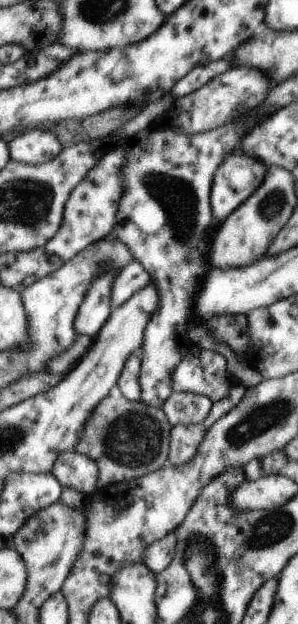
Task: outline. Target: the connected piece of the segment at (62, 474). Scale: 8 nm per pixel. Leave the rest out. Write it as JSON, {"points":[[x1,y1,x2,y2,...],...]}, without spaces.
{"points":[[66,451,58,457,53,473,64,489,74,489,92,496,99,488,98,463,86,454]]}

